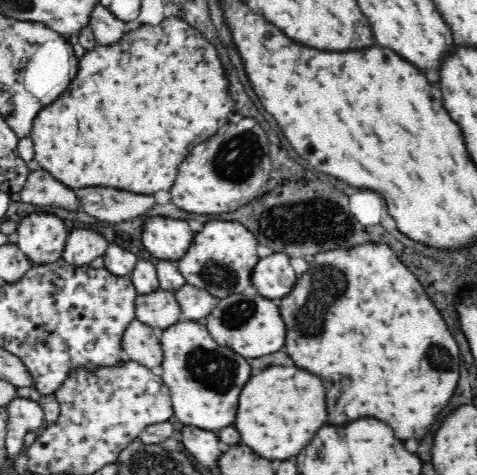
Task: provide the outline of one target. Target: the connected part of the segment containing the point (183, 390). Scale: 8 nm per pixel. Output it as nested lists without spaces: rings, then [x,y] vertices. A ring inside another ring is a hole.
[[[180,320],[161,333],[161,343],[165,348],[165,362],[159,373],[169,388],[176,418],[184,425],[215,433],[224,431],[224,428],[228,428],[228,426],[234,426],[236,414],[238,414],[238,396],[240,396],[244,384],[252,376],[250,362],[244,356],[240,356],[238,352],[232,352],[229,345],[220,344],[209,333],[207,325],[200,324],[198,321]]]

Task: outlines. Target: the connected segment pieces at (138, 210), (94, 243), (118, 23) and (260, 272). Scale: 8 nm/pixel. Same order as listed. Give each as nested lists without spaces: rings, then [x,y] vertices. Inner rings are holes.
[[[86,188],[86,192],[76,192],[78,198],[82,200],[82,214],[92,214],[94,218],[106,220],[106,222],[126,222],[140,218],[148,214],[150,210],[156,208],[156,198],[154,196],[130,196],[128,192],[114,192],[112,188]]]
[[[73,229],[69,234],[65,249],[64,259],[74,267],[90,265],[96,258],[105,256],[110,244],[96,232],[88,229]]]
[[[100,3],[96,5],[90,19],[91,29],[102,46],[112,46],[132,32],[129,21],[116,16]]]
[[[273,253],[261,258],[253,274],[253,292],[274,300],[285,299],[296,286],[296,272],[290,264],[290,256]]]

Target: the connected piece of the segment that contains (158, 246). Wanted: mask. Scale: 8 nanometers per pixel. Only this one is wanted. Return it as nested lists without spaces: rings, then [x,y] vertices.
[[[152,218],[143,224],[141,235],[146,250],[160,261],[179,262],[194,242],[194,230],[186,220]]]

